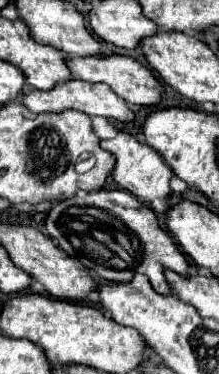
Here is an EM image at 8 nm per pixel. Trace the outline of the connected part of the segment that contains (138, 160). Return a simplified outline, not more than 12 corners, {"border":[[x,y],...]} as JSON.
{"border":[[127,131],[101,139],[113,179],[139,201],[171,193],[165,159]]}

